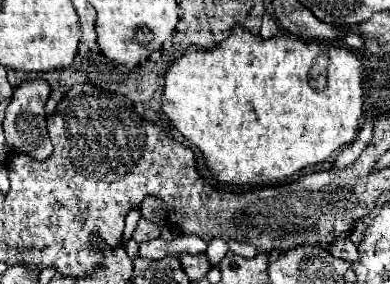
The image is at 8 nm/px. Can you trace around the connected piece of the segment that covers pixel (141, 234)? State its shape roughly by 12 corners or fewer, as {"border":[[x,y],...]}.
{"border":[[140,219],[132,239],[150,241],[160,237],[160,227]]}

